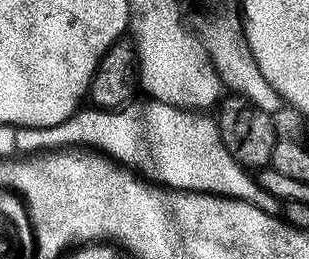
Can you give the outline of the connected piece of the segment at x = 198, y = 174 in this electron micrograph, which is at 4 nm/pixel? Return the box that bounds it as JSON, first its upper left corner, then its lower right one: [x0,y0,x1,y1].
[16,98,282,214]

